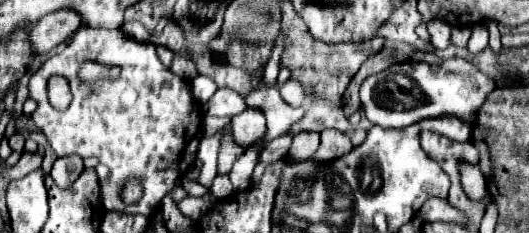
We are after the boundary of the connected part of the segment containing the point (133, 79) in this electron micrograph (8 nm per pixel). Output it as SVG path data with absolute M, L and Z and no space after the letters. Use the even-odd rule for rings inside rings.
M81 25L71 37L65 53L51 57L31 75L29 97L37 101L33 113L35 125L45 133L59 157L71 153L97 157L99 163L111 169L115 183L101 185L101 201L107 211L141 213L149 217L189 165L189 159L185 157L185 125L199 115L191 81L169 71L159 61L153 43L139 43L127 37L121 29L93 29ZM85 59L121 65L123 73L117 81L101 81L95 85L83 83L77 77L77 69ZM51 75L63 75L69 79L73 101L65 111L57 111L47 99L47 79ZM129 175L139 175L143 179L143 197L135 205L125 205L119 197L121 183Z

